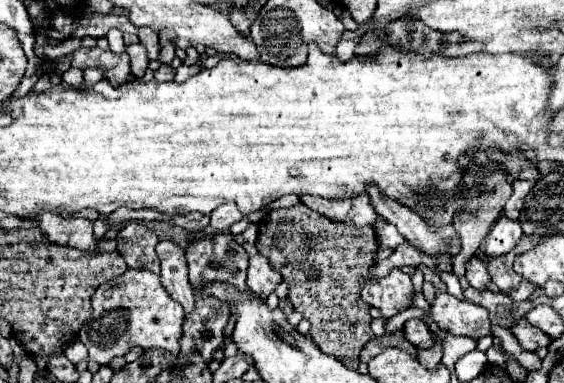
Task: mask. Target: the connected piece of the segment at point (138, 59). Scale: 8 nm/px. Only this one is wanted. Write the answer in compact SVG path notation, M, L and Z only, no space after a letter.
M137 43L137 45L127 45L125 51L127 51L129 59L131 59L131 73L133 73L137 79L143 77L145 69L147 69L147 63L149 63L145 47L143 47L141 43Z

